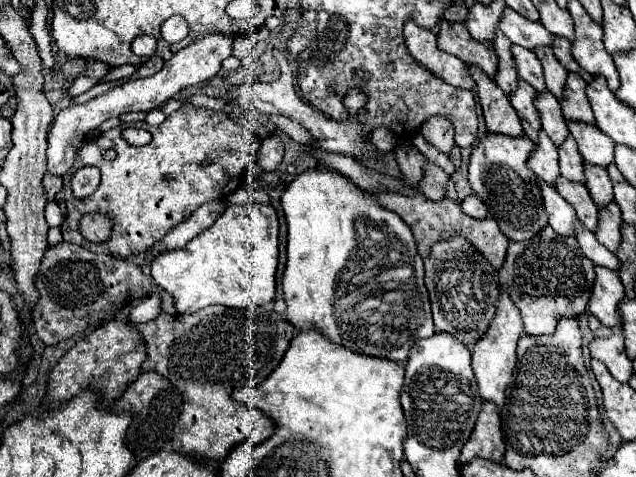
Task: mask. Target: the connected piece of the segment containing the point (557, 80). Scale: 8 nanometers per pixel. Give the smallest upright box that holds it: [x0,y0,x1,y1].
[534,45,568,99]

